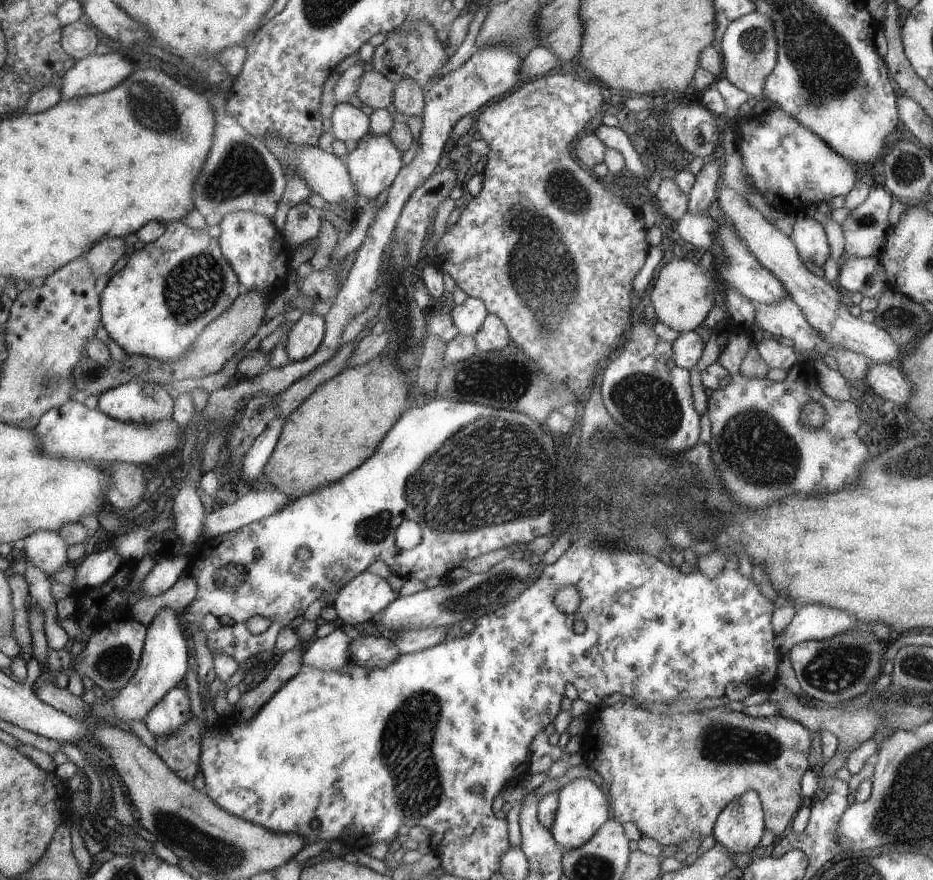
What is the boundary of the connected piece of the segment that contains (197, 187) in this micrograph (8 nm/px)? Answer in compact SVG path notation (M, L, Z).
M219 94L212 102L216 108L215 133L208 158L193 184L194 207L204 217L211 212L224 216L236 211L250 211L272 219L284 192L286 174L262 140L252 136L225 111L226 101L226 96Z

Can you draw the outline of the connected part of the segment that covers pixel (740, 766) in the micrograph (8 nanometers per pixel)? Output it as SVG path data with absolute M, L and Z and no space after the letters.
M626 697L623 702L616 702L615 704L605 706L591 715L587 731L584 732L581 750L583 750L585 763L596 769L596 772L599 772L599 775L607 785L608 791L610 791L611 807L614 810L613 819L622 824L624 822L634 822L642 835L653 838L663 847L669 844L676 845L688 839L700 839L700 842L702 842L706 836L713 834L717 816L721 814L722 810L729 803L732 803L734 799L744 795L746 791L756 791L759 794L765 811L765 830L773 832L778 839L778 834L784 834L784 830L787 830L786 826L792 822L792 818L795 818L794 814L800 810L800 804L802 804L800 778L808 770L810 742L812 742L812 734L810 734L808 728L800 724L800 722L796 722L781 714L753 717L746 713L742 714L742 711L732 711L726 707L703 709L688 714L676 712L671 708L658 713L643 710L639 703L630 697Z

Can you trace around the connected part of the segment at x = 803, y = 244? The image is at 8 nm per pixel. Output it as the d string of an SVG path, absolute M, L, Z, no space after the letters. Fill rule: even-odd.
M805 213L796 215L793 236L802 260L823 266L830 258L831 248L825 226L812 217Z

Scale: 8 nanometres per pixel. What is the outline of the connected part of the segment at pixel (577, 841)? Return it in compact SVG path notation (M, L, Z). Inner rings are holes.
M575 778L559 790L559 807L553 824L553 837L568 851L581 847L608 822L608 796L592 779Z

